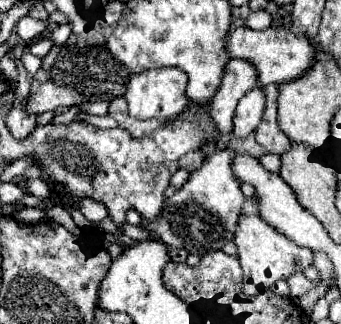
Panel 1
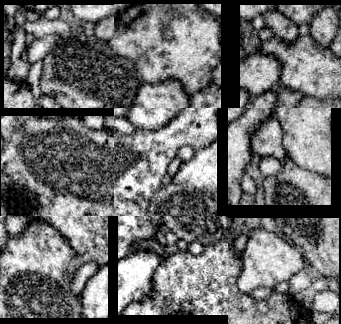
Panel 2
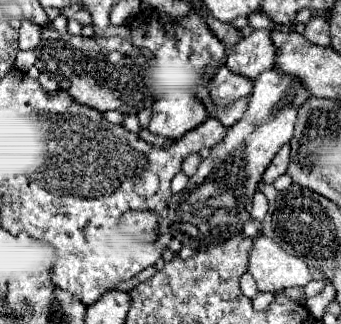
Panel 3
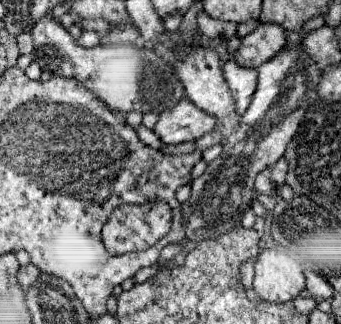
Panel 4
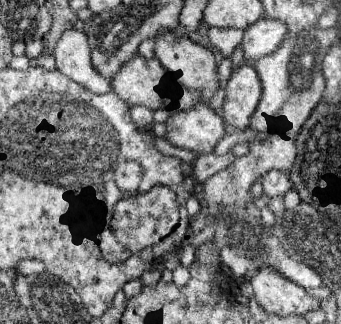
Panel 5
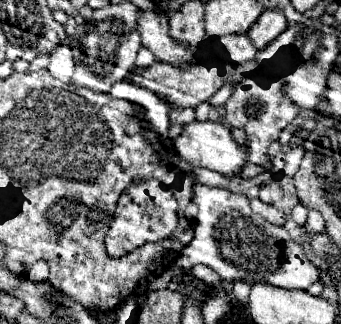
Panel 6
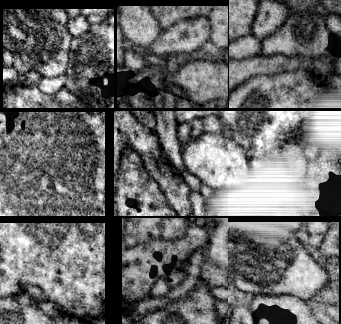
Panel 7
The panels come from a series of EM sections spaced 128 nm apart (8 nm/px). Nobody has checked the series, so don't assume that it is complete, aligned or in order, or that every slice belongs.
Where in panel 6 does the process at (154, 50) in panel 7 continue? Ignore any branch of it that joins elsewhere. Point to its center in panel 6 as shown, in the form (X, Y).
(187, 26)

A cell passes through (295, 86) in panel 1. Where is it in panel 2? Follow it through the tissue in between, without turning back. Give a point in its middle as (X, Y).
(307, 112)

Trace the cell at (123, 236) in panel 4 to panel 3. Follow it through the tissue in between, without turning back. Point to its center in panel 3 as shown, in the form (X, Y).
(144, 227)

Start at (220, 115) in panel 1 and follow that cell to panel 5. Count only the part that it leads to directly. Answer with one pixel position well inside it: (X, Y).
(261, 40)

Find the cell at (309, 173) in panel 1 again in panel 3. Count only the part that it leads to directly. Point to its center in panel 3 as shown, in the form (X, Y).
(309, 226)

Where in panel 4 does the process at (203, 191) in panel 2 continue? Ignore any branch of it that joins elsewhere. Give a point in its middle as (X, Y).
(287, 86)

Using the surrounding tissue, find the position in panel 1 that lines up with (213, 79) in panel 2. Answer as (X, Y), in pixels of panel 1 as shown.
(220, 75)

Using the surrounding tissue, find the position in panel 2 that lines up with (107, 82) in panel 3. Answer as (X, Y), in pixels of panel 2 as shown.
(111, 87)

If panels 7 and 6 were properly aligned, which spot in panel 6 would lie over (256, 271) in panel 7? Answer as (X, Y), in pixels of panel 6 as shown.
(259, 266)

